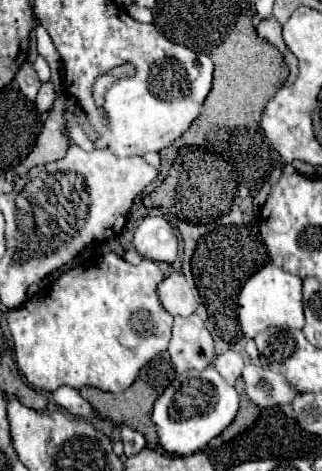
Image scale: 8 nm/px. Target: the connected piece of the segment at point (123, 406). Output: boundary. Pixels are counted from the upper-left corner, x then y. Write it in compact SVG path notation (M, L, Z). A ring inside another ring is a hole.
M161 352L159 356L155 356L147 366L141 368L137 380L133 382L133 386L129 386L125 392L121 394L113 394L113 392L103 392L99 388L81 388L81 396L95 408L97 414L101 414L103 418L111 420L113 424L127 424L133 430L139 430L145 438L147 438L147 446L157 448L159 446L159 436L155 430L155 424L151 422L151 412L153 412L153 404L155 400L163 394L163 390L169 386L169 382L173 382L175 378L175 368L173 362L169 358L167 352Z

